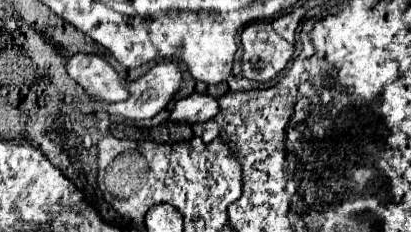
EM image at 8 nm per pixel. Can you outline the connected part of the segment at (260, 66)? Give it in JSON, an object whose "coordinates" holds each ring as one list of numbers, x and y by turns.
{"coordinates":[[251,23,241,33,243,75,251,81,271,81,291,59,293,45,279,37,271,23]]}

